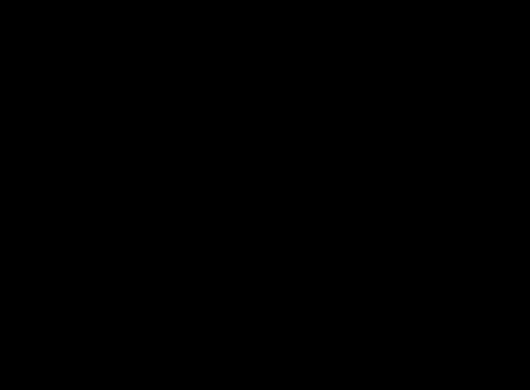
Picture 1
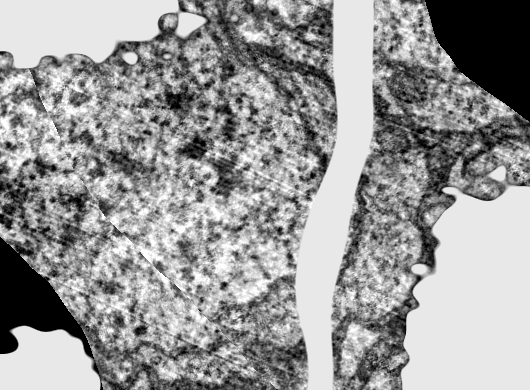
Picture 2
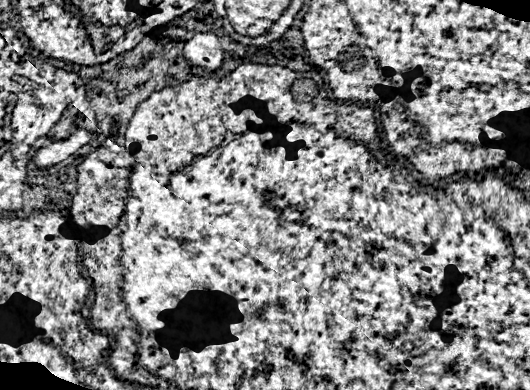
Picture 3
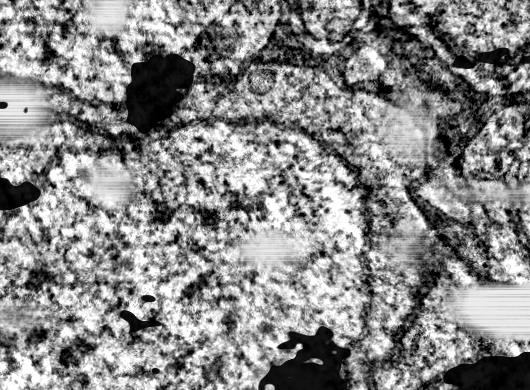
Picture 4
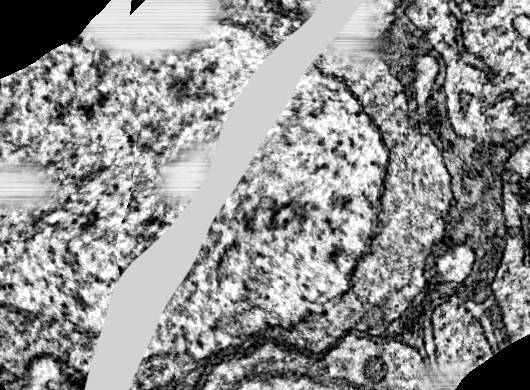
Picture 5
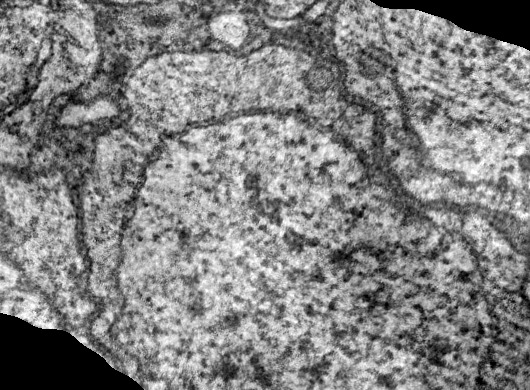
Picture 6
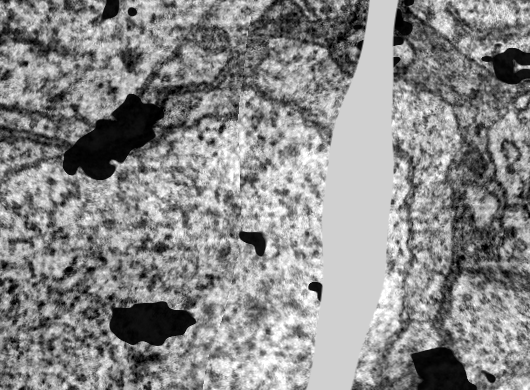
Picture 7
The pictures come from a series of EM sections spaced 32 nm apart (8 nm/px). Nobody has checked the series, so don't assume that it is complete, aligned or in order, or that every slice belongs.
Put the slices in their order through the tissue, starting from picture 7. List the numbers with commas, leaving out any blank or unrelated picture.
7, 5, 3, 6, 4, 2

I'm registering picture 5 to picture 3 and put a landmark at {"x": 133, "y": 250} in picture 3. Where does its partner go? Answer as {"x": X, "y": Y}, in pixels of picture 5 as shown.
{"x": 315, "y": 79}

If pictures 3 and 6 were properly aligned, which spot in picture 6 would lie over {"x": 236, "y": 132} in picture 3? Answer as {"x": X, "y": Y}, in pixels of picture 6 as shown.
{"x": 239, "y": 110}

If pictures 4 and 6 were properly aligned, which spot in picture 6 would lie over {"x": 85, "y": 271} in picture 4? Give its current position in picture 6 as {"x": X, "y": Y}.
{"x": 392, "y": 330}

